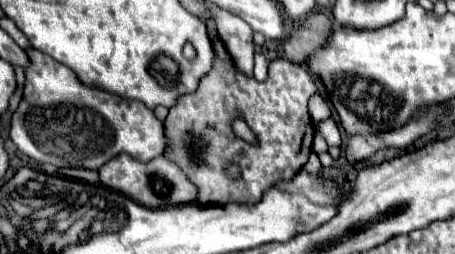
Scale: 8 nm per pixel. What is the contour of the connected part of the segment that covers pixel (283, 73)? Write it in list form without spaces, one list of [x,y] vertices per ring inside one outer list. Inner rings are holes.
[[[214,38],[212,44],[216,52],[214,70],[200,80],[196,92],[180,96],[176,108],[170,108],[170,114],[164,120],[168,136],[168,152],[164,156],[180,164],[188,178],[198,186],[200,204],[256,204],[272,184],[290,180],[308,160],[314,138],[308,100],[318,90],[316,76],[306,66],[278,58],[270,62],[268,80],[258,82],[242,76],[234,68],[230,54],[218,38]],[[240,112],[258,136],[258,146],[250,146],[234,136],[230,124]],[[226,162],[236,162],[240,166],[240,180],[224,176]]]

